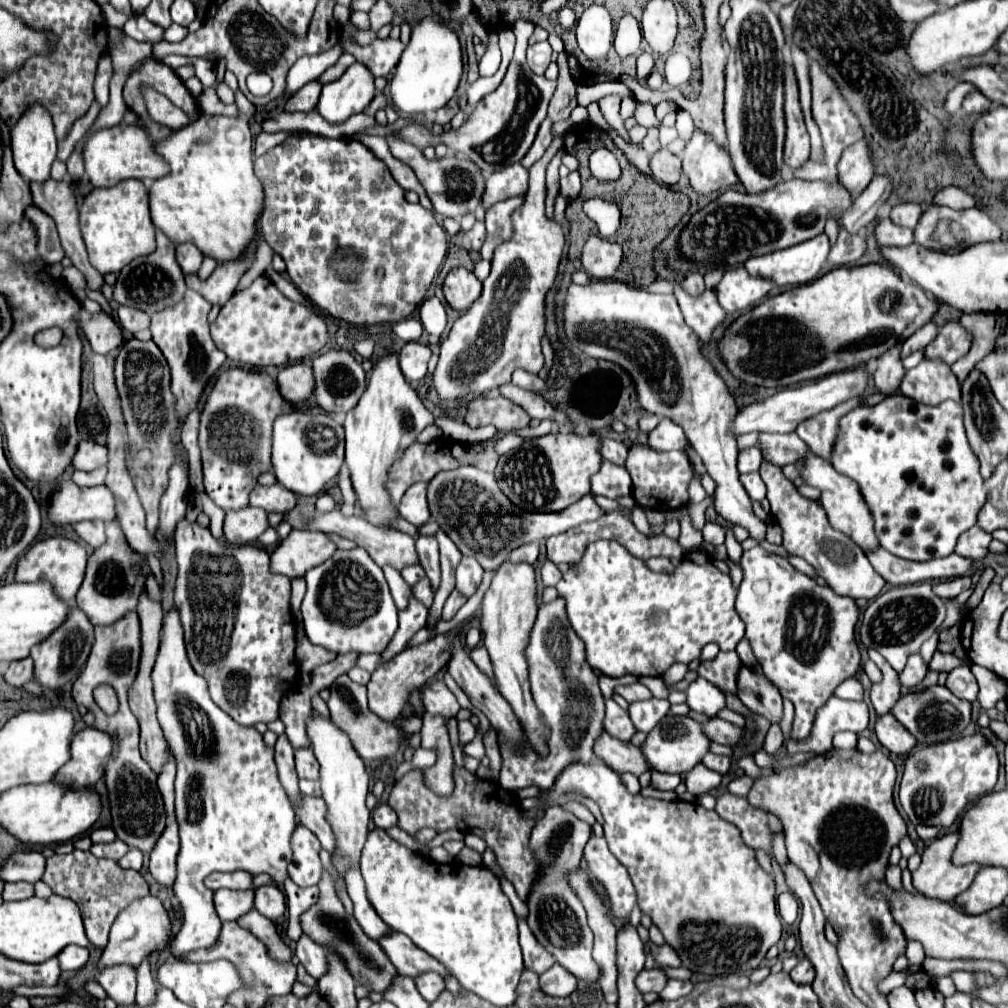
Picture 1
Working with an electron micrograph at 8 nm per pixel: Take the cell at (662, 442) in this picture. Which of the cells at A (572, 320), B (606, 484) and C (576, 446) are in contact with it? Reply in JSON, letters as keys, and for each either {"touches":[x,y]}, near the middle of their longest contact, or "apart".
{"A":{"touches":[677,425]},"B":"apart","C":"apart"}

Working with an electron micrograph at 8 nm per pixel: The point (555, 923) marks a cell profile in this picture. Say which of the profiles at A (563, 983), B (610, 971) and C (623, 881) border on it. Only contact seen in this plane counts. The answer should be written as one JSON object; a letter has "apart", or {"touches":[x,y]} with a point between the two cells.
{"A":{"touches":[567,969]},"B":{"touches":[586,919]},"C":{"touches":[583,850]}}

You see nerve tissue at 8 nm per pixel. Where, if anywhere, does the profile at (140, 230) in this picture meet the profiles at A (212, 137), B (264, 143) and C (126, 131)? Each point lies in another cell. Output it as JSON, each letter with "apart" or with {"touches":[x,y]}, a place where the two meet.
{"A":{"touches":[148,207]},"B":"apart","C":{"touches":[119,182]}}

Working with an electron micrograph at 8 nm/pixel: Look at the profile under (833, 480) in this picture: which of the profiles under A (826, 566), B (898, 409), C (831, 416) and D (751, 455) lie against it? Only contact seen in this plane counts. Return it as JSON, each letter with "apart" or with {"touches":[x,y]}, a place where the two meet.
{"A":{"touches":[839,529]},"B":{"touches":[861,495]},"C":{"touches":[818,455]},"D":"apart"}

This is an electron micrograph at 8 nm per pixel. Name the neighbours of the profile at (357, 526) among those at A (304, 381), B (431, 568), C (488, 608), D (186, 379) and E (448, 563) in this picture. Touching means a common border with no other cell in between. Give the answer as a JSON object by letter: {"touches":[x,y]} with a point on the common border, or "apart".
{"A":"apart","B":{"touches":[416,552]},"C":"apart","D":"apart","E":"apart"}

